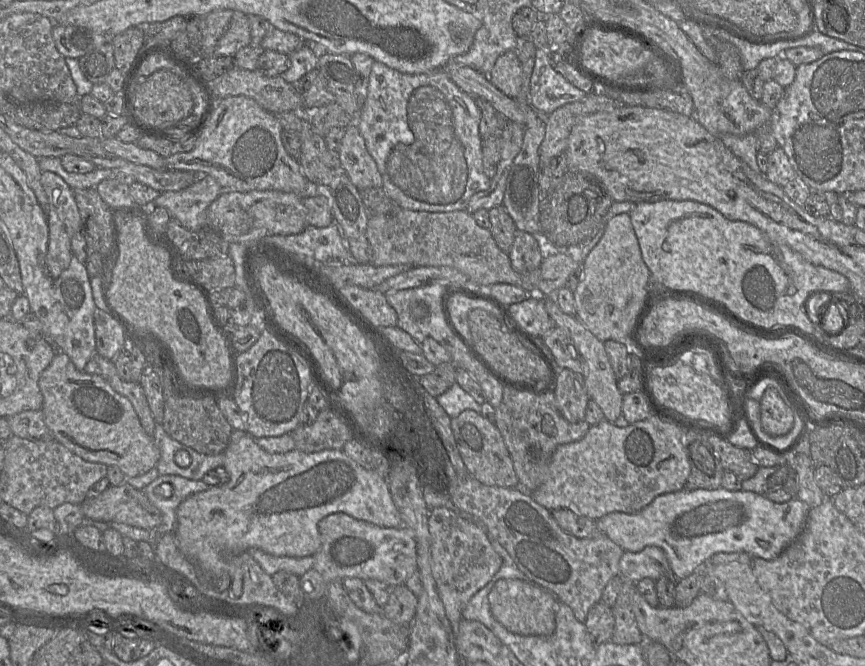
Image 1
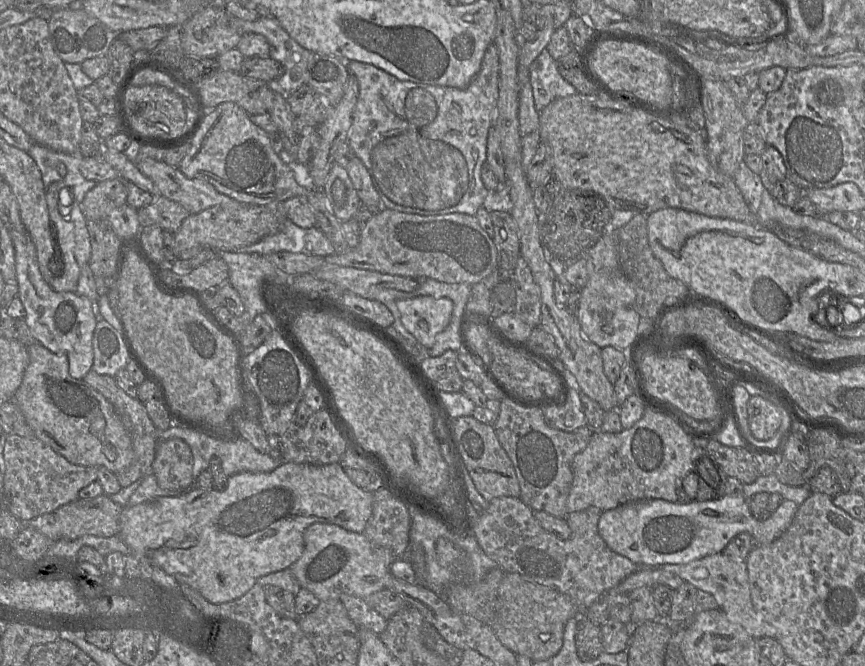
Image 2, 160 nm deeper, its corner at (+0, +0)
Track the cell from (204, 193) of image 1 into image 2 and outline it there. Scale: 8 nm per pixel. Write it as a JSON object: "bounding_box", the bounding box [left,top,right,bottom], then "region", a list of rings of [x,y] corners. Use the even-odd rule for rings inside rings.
{"bounding_box":[138,196,190,233],"region":[[[155,196],[153,203],[138,210],[141,228],[156,224],[164,231],[175,233],[190,213],[179,203]]]}

